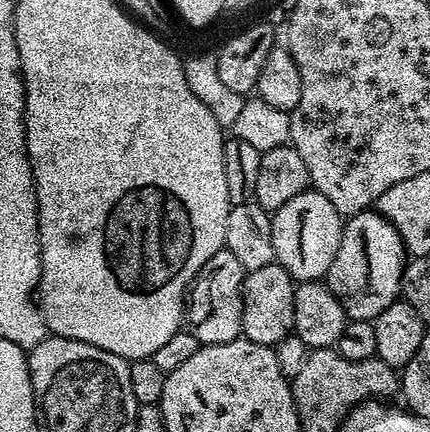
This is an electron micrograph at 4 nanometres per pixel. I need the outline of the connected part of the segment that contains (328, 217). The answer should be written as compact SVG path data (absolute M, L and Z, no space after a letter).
M307 188L300 196L292 196L284 208L273 211L270 223L277 265L284 267L295 283L325 279L332 260L336 260L344 225L343 215L332 208L332 200L318 190Z

